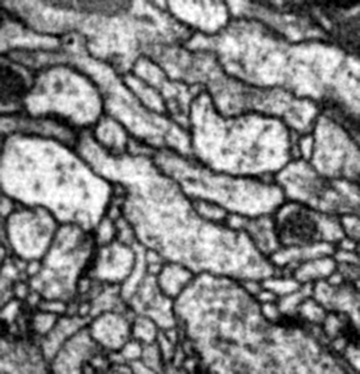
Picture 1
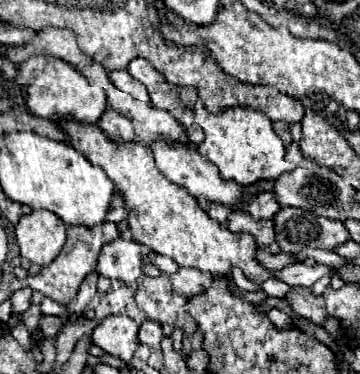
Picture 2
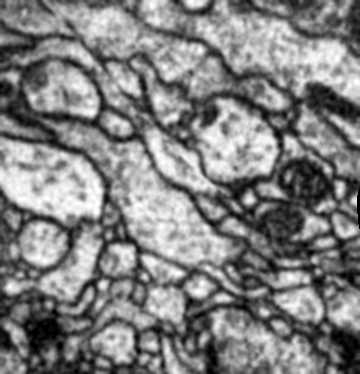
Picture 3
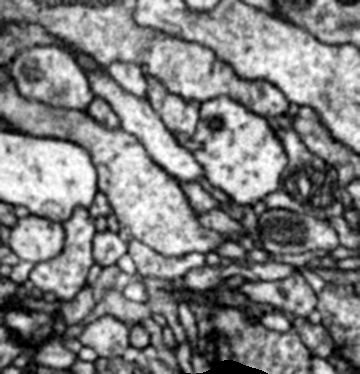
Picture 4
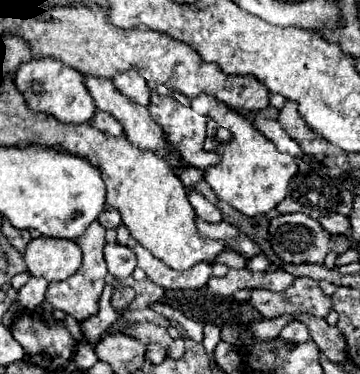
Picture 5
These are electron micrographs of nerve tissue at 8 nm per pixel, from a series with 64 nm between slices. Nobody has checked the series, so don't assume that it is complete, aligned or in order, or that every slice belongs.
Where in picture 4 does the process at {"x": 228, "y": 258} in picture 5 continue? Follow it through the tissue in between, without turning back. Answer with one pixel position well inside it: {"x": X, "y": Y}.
{"x": 233, "y": 250}

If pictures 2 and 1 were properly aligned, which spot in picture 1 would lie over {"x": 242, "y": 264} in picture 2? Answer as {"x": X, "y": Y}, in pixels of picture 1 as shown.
{"x": 235, "y": 262}

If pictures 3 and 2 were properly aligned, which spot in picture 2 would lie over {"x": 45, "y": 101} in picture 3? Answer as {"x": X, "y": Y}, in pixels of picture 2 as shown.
{"x": 44, "y": 96}

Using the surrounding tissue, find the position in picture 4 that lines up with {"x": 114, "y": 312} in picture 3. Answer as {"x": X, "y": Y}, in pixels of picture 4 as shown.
{"x": 106, "y": 305}

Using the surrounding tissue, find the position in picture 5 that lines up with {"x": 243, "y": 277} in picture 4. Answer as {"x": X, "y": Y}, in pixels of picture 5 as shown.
{"x": 258, "y": 285}

